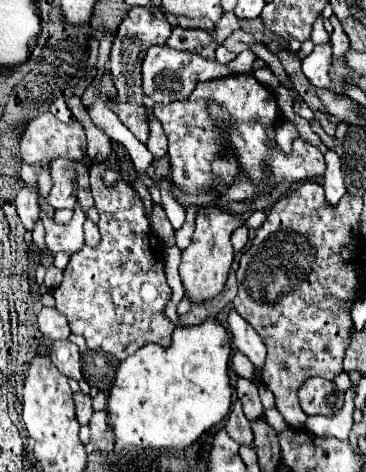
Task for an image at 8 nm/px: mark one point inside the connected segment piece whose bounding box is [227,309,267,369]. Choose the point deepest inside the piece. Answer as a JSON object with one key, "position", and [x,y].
{"position":[245,338]}

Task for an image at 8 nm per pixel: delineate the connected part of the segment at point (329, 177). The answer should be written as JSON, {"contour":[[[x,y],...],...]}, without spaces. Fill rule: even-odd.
{"contour":[[[329,149],[325,153],[325,163],[327,163],[327,171],[325,171],[325,179],[323,179],[323,189],[325,189],[327,201],[331,201],[331,205],[335,205],[345,195],[345,177],[343,177],[343,169],[341,169],[341,159],[335,151]]]}

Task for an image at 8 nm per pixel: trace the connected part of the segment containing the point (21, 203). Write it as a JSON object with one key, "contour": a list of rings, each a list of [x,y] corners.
{"contour":[[[23,185],[17,199],[15,199],[15,207],[19,213],[19,219],[23,221],[25,229],[33,229],[37,217],[39,217],[39,187],[29,187]]]}

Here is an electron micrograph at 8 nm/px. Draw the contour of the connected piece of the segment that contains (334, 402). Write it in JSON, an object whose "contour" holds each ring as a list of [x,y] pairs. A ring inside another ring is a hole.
{"contour":[[[311,377],[299,389],[299,401],[307,415],[333,417],[343,407],[343,391],[327,379]]]}

